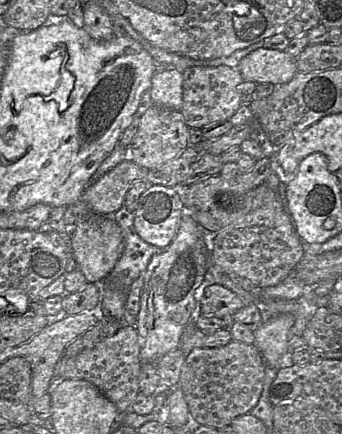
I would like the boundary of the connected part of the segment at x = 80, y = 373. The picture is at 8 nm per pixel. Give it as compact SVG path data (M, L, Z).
M122 325L110 337L71 358L62 357L54 368L54 379L83 379L95 385L117 408L120 414L131 411L139 391L141 367L139 335L135 326Z

